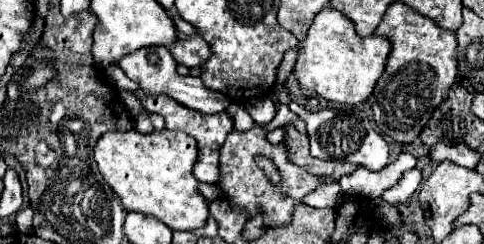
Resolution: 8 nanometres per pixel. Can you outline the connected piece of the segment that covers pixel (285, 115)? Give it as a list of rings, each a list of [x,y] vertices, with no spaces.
[[[281,105],[281,107],[277,109],[275,121],[269,123],[269,125],[265,125],[265,129],[267,129],[267,131],[273,131],[275,127],[283,127],[285,123],[291,123],[299,133],[307,133],[307,125],[301,123],[301,119],[297,119],[295,113],[291,113],[291,109],[289,109],[287,105]]]

